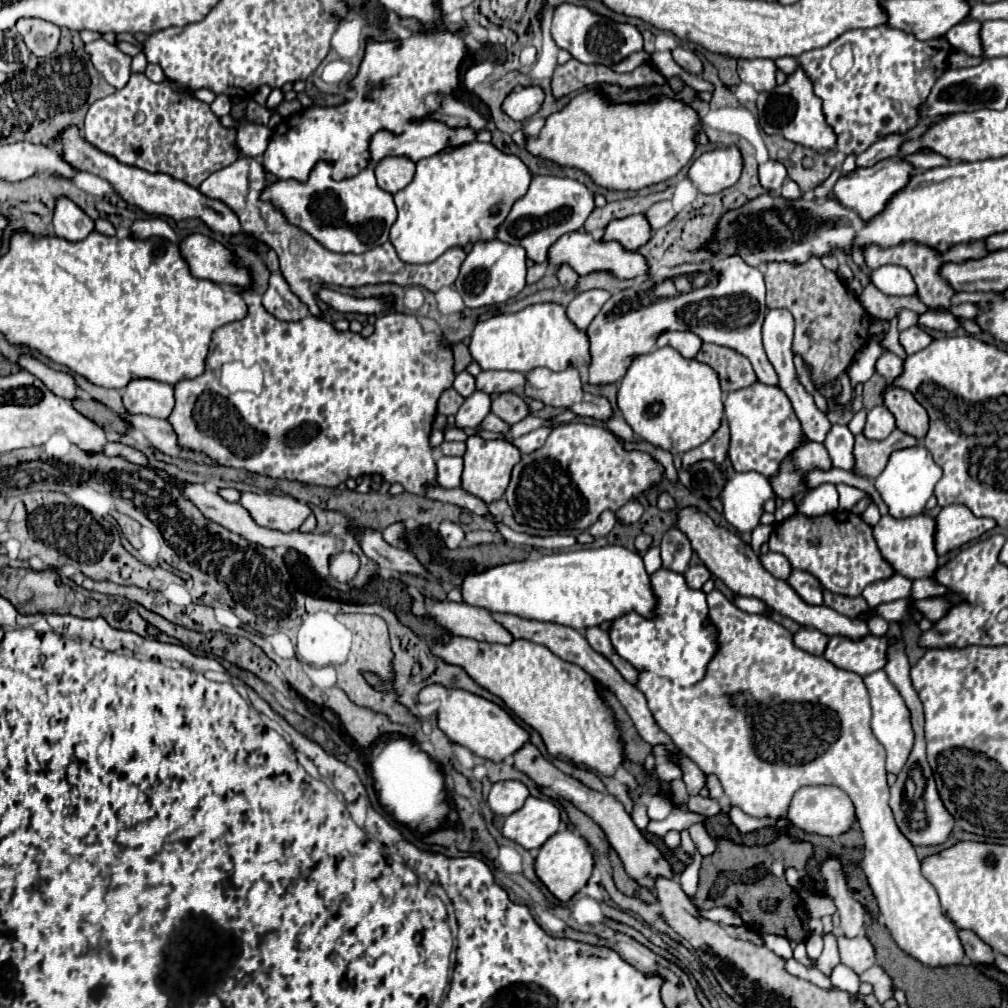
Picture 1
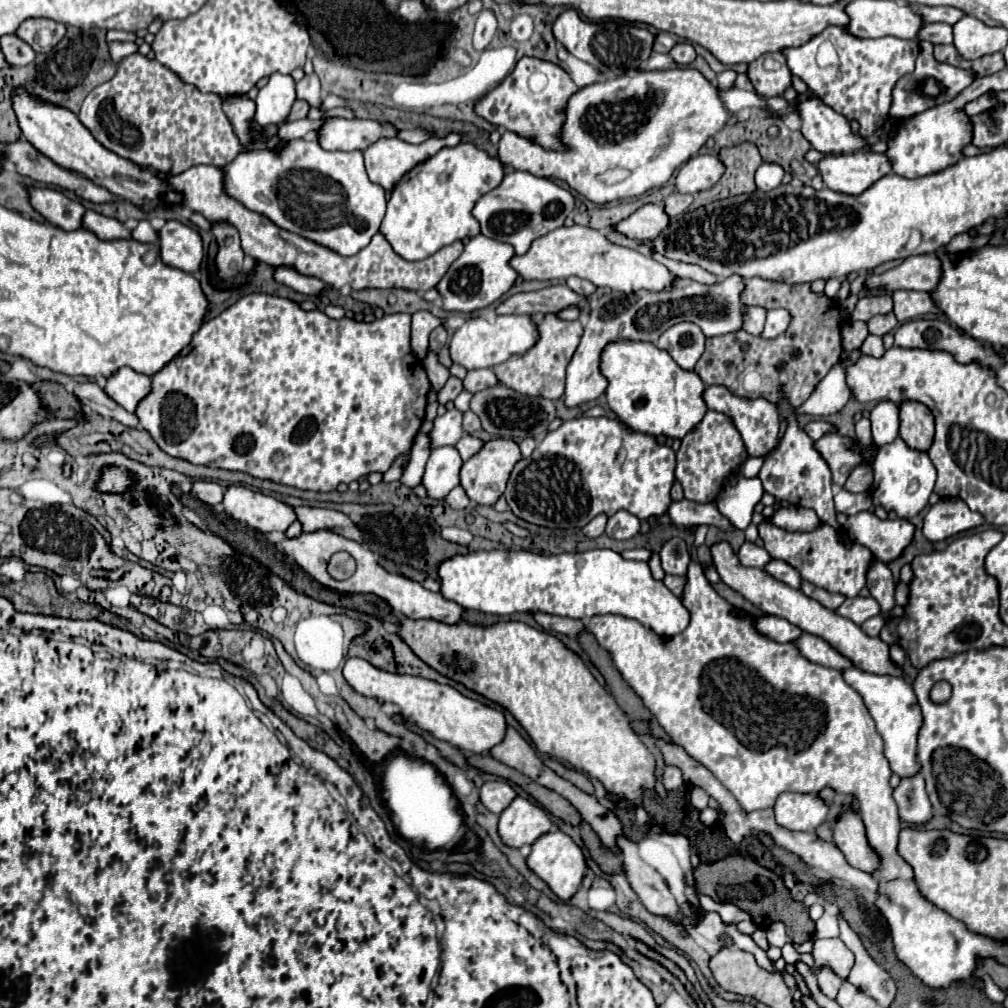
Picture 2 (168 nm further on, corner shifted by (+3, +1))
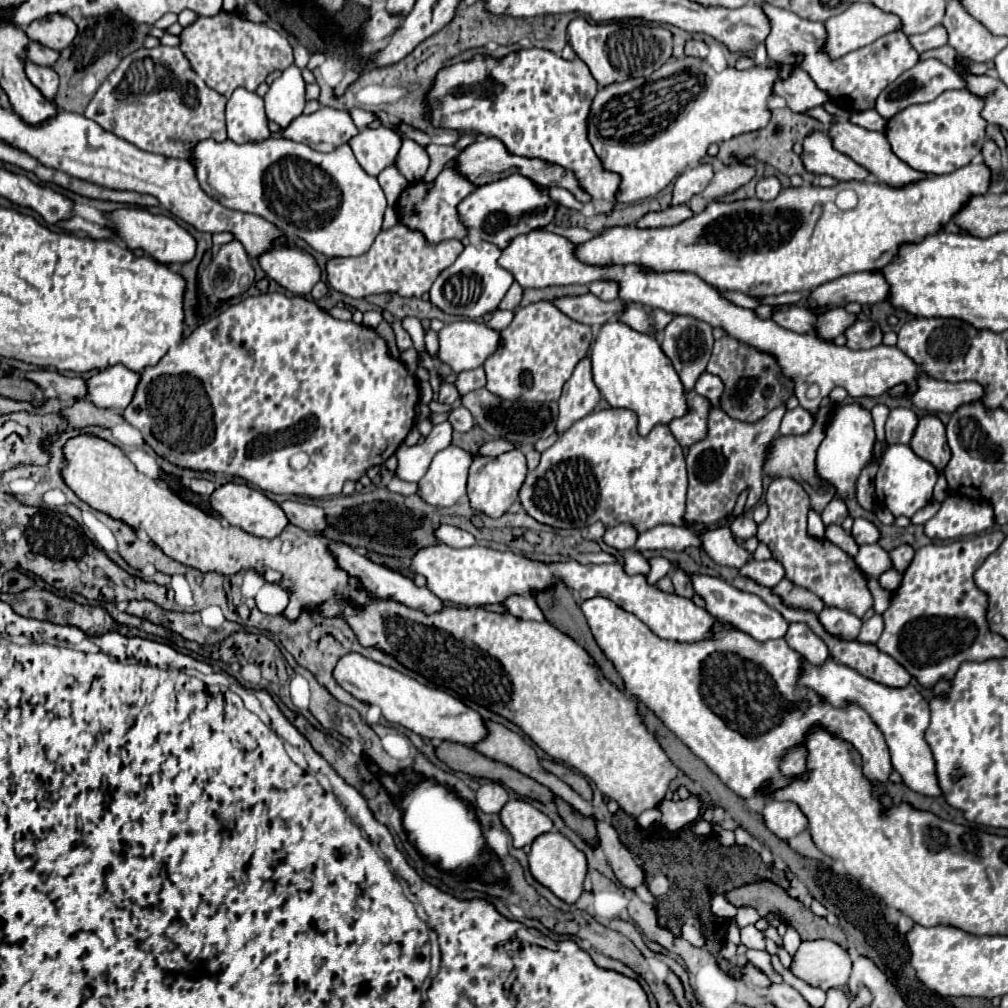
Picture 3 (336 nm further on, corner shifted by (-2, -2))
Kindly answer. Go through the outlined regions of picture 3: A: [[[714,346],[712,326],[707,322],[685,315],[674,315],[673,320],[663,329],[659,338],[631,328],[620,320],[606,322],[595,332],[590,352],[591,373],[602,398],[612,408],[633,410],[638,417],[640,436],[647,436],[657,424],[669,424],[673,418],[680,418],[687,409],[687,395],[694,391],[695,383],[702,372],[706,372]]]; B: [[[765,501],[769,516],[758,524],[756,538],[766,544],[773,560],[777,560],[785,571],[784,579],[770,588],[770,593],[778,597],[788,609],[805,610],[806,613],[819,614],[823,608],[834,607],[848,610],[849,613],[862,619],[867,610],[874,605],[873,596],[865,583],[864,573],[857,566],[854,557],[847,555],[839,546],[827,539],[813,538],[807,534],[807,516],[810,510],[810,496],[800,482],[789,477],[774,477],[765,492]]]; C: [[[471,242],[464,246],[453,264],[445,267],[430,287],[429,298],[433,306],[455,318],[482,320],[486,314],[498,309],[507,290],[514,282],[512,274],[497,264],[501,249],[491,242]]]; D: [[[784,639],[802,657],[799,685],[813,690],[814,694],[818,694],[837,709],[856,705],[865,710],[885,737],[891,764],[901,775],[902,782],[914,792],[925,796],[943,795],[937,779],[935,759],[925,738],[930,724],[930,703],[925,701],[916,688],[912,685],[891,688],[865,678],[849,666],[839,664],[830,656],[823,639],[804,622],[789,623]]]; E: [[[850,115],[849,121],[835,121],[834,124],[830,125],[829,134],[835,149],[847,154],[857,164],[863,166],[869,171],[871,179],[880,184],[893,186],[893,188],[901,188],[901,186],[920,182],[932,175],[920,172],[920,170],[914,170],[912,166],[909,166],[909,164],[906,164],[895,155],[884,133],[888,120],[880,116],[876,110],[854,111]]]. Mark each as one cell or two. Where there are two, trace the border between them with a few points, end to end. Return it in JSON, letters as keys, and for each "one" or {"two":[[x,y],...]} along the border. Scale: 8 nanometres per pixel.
{"A":{"two":[[659,338],[659,345],[662,351],[672,364],[683,390],[687,393]]},"B":{"two":[[784,578],[786,577],[794,585],[808,589],[826,606]]},"C":"one","D":{"two":[[829,654],[818,665],[811,663],[805,658],[802,659]]},"E":{"two":[[849,121],[867,129],[883,132]]}}

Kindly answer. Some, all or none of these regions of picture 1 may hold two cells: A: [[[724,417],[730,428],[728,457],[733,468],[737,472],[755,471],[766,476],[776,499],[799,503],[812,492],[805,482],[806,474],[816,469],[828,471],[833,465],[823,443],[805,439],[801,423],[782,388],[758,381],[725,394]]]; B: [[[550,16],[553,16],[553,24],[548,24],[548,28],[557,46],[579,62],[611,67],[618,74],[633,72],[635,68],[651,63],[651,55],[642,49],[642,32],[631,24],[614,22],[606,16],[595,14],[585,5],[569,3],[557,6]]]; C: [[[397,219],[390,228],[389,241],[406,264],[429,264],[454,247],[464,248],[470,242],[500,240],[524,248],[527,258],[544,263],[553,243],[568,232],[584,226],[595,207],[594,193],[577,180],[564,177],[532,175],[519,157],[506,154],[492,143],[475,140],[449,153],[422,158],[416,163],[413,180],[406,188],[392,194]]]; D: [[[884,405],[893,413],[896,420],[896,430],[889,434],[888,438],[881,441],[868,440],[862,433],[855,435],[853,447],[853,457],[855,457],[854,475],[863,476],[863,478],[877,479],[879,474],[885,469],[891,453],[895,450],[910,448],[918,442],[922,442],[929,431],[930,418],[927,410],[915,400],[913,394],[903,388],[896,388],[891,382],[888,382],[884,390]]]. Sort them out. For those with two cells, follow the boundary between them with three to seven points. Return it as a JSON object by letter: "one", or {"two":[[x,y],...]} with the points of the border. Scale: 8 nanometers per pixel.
{"A":{"two":[[805,439],[781,462],[777,473],[769,479]]},"B":{"two":[[642,49],[630,53],[611,67]]},"C":{"two":[[532,175],[524,193],[510,207],[505,218],[498,225],[495,234],[496,238]]},"D":{"two":[[896,429],[912,435],[918,441]]}}

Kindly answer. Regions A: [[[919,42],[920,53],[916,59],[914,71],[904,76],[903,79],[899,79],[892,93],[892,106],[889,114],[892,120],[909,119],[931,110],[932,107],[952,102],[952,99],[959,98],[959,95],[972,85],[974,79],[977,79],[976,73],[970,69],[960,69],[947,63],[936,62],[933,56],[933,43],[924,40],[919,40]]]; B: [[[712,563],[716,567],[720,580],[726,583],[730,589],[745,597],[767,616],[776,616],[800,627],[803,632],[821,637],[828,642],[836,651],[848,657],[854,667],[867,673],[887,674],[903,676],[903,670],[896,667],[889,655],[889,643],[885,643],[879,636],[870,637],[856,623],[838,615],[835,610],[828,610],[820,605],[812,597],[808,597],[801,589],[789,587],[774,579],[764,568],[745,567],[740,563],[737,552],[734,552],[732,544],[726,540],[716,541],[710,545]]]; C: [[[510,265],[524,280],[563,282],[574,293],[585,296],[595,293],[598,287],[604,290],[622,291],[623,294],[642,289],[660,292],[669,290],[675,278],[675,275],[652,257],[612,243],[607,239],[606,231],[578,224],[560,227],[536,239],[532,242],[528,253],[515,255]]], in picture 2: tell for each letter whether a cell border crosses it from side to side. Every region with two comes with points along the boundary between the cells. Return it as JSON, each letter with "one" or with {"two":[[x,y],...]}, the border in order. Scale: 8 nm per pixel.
{"A":"one","B":"one","C":{"two":[[562,281],[570,275],[579,276],[587,279],[596,288]]}}

